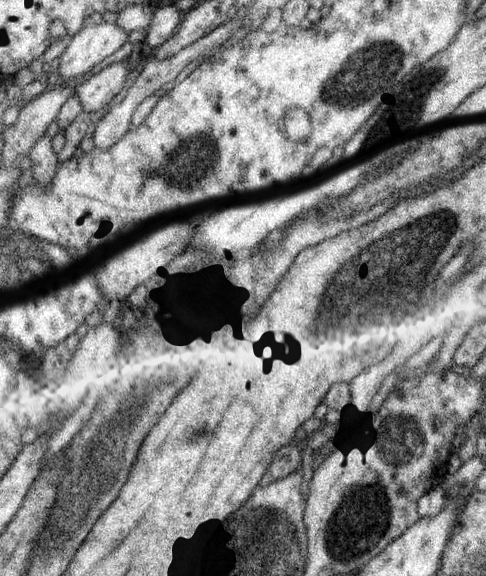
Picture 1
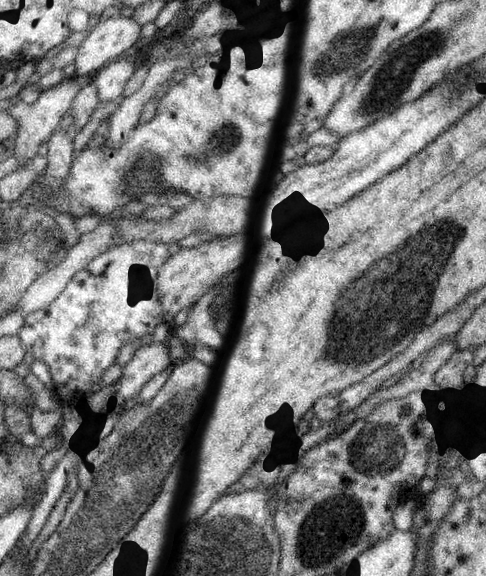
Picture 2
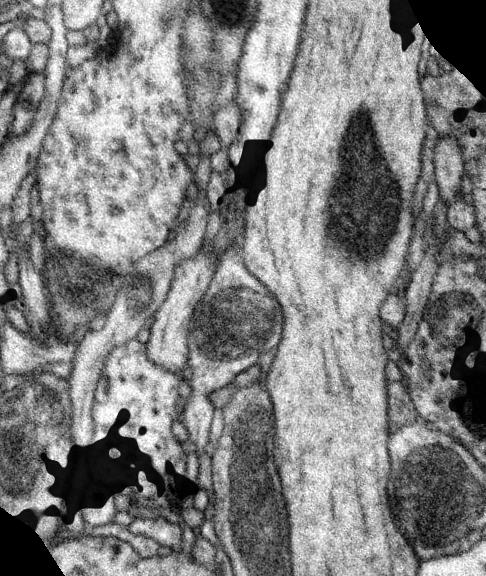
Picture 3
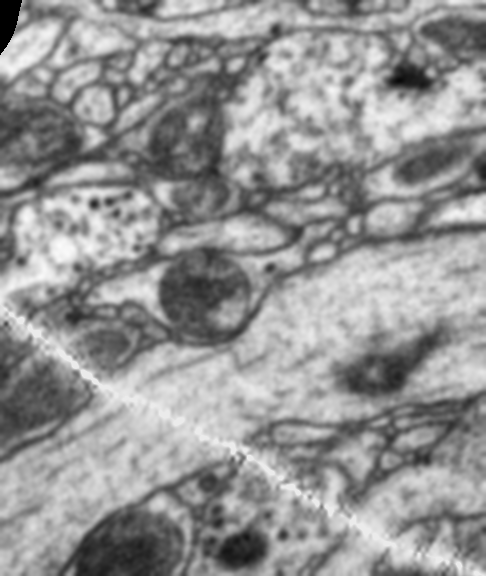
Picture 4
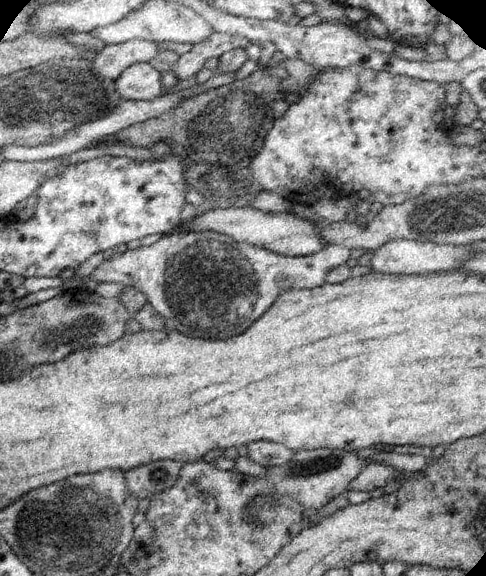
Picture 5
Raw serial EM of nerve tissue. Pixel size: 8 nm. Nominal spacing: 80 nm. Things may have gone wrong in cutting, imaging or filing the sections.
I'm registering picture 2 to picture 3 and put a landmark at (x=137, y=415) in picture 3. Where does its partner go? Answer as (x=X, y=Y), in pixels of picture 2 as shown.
(x=107, y=311)

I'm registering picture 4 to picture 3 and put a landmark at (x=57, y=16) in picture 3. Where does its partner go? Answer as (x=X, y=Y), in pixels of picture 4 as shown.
(x=419, y=10)

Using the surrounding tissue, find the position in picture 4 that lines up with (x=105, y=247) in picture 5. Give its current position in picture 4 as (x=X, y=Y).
(x=94, y=272)

